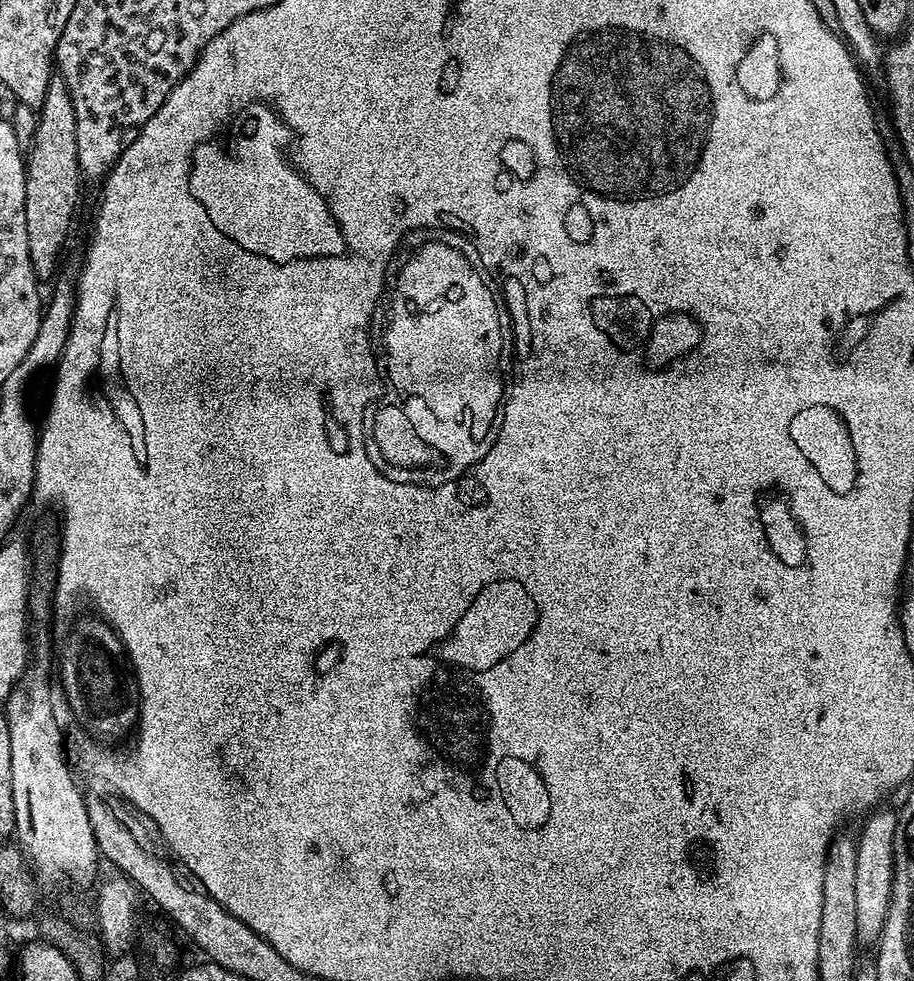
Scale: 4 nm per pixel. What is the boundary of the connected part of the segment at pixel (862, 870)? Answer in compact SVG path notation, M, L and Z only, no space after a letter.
M877 807L867 813L868 821L864 824L856 840L857 862L855 865L855 913L857 914L857 938L861 945L879 945L880 935L886 926L886 914L890 910L892 882L894 880L894 830L896 829L896 812L893 809Z

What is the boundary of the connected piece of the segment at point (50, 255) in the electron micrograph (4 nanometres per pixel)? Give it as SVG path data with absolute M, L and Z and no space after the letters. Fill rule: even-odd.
M53 78L48 86L48 93L42 102L42 106L38 110L37 130L33 136L32 144L26 149L26 163L24 166L24 177L26 178L26 238L30 242L30 258L34 266L34 274L37 281L44 282L44 280L51 281L57 275L56 263L60 260L60 251L64 248L64 243L68 240L68 231L72 228L72 219L76 216L76 207L80 204L80 183L82 177L80 175L80 167L78 166L78 138L76 137L76 119L74 118L74 102L70 102L70 94L66 90L63 80Z

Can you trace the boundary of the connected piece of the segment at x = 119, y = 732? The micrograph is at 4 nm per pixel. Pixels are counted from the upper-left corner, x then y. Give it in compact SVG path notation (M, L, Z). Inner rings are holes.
M103 618L96 620L80 620L72 628L72 633L64 640L64 649L60 652L60 684L64 687L64 696L72 707L77 718L104 742L114 742L137 727L140 717L140 691L136 685L136 677L128 662L128 654L120 635L112 629L112 625Z

